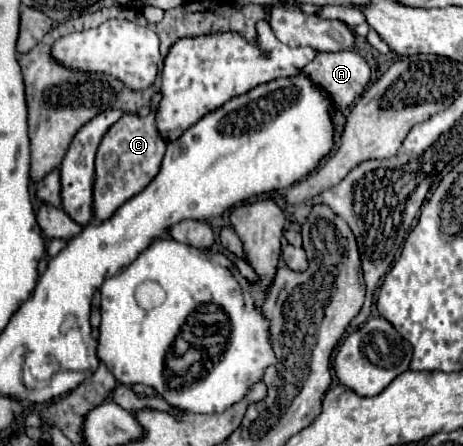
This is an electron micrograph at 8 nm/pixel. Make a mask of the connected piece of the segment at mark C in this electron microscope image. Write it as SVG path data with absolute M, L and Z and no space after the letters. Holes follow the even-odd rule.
M157 93L153 97L153 109L147 117L125 113L103 135L99 151L97 151L97 159L95 159L95 183L93 183L93 219L95 221L99 221L99 223L107 221L127 199L131 199L133 195L143 191L151 183L151 179L159 173L161 161L165 155L165 141L157 133L155 117L153 117L159 99L161 99L161 93ZM109 151L113 151L121 159L121 167L117 169L117 173L107 173L103 169L103 157Z

